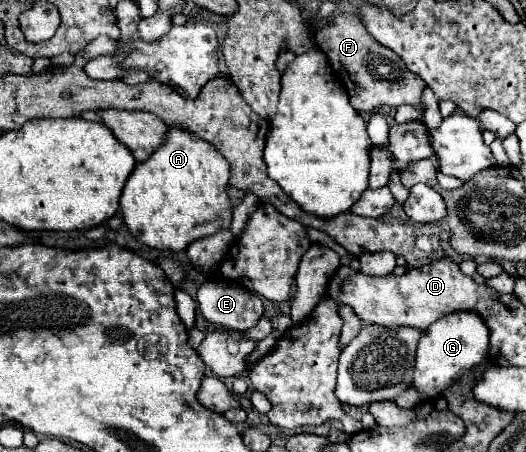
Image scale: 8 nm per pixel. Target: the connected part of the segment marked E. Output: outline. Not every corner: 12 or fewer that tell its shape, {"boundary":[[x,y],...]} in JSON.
{"boundary":[[210,280],[196,300],[208,322],[248,330],[262,300],[238,284]]}

